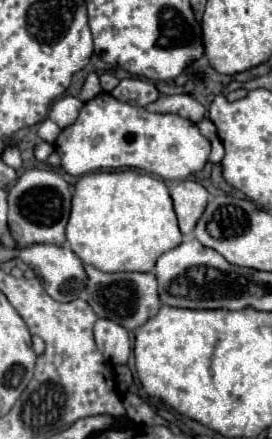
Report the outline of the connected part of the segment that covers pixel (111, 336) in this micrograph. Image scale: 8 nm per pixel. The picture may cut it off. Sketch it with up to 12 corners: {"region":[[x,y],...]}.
{"region":[[100,318],[98,350],[112,364],[128,362],[130,336],[120,324]]}

